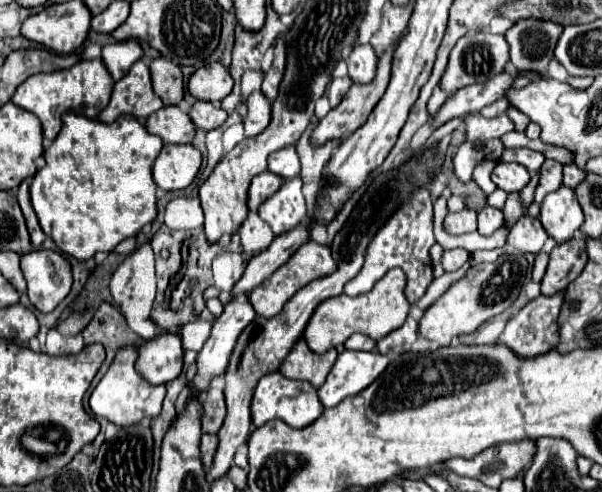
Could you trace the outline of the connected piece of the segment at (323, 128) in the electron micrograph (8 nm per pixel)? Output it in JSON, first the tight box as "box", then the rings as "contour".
{"box":[311,41,397,145],"contour":[[[395,41],[389,49],[385,49],[385,53],[379,57],[375,79],[373,79],[371,83],[365,83],[365,85],[351,85],[351,89],[347,91],[347,95],[343,97],[343,101],[341,101],[335,109],[331,109],[331,111],[319,121],[319,125],[315,127],[315,131],[313,131],[313,135],[311,135],[311,143],[313,143],[313,145],[323,145],[323,143],[329,141],[329,139],[339,139],[339,137],[343,137],[345,133],[353,133],[353,131],[357,131],[361,125],[365,125],[369,113],[375,109],[375,105],[379,103],[379,99],[383,97],[383,93],[385,93],[385,89],[387,89],[387,85],[389,85],[389,79],[391,79],[391,61],[393,61],[395,49],[397,49],[397,41]]]}

